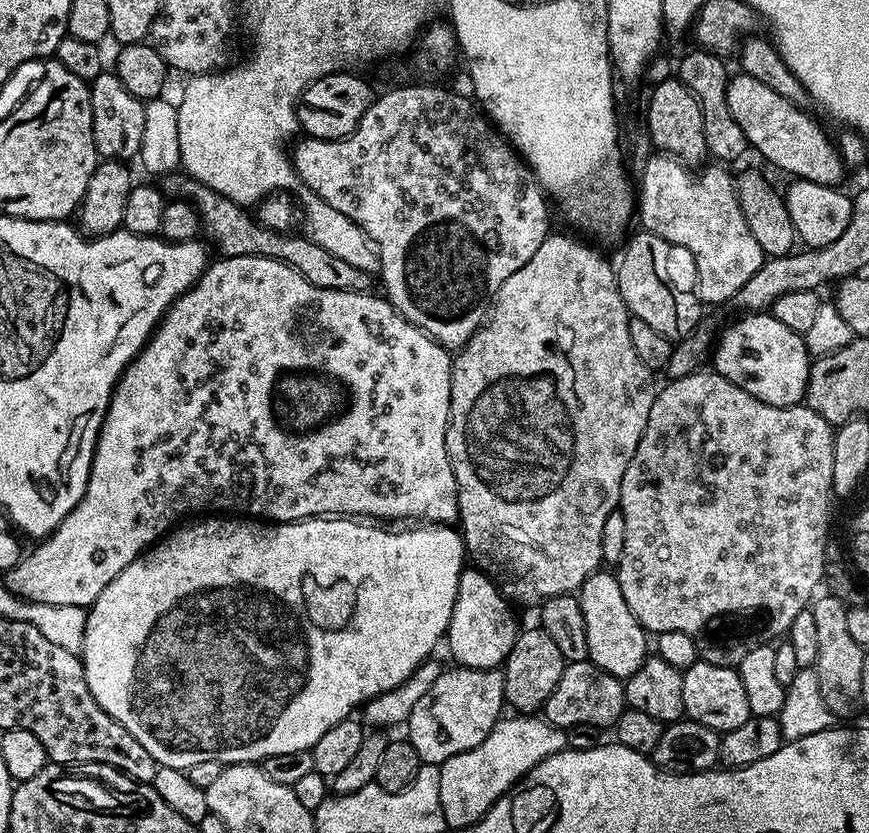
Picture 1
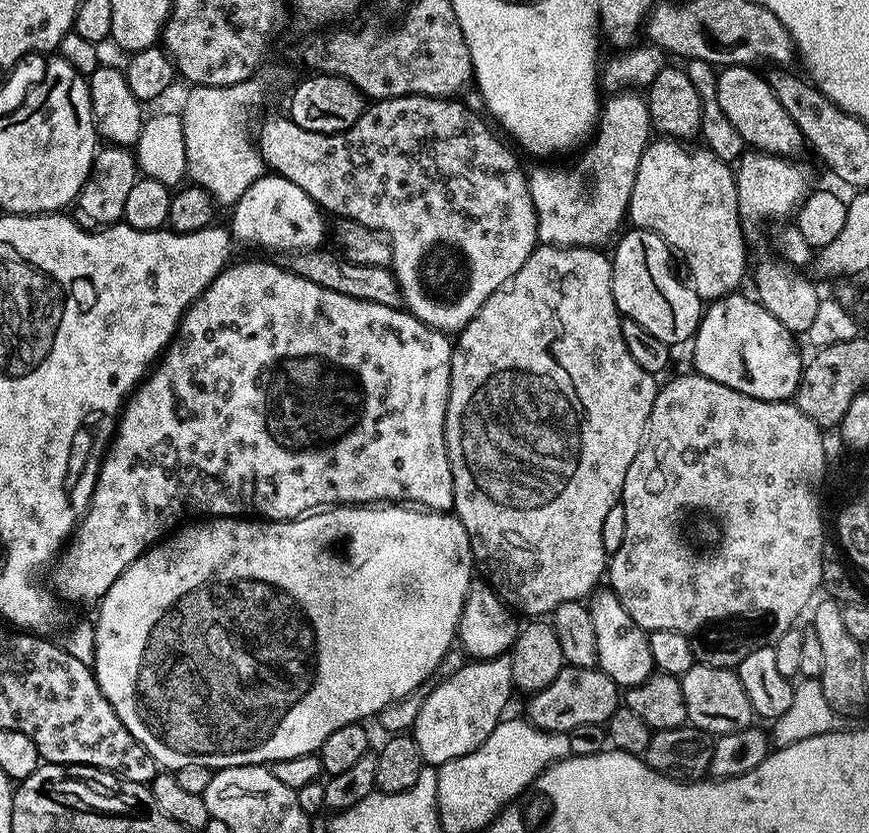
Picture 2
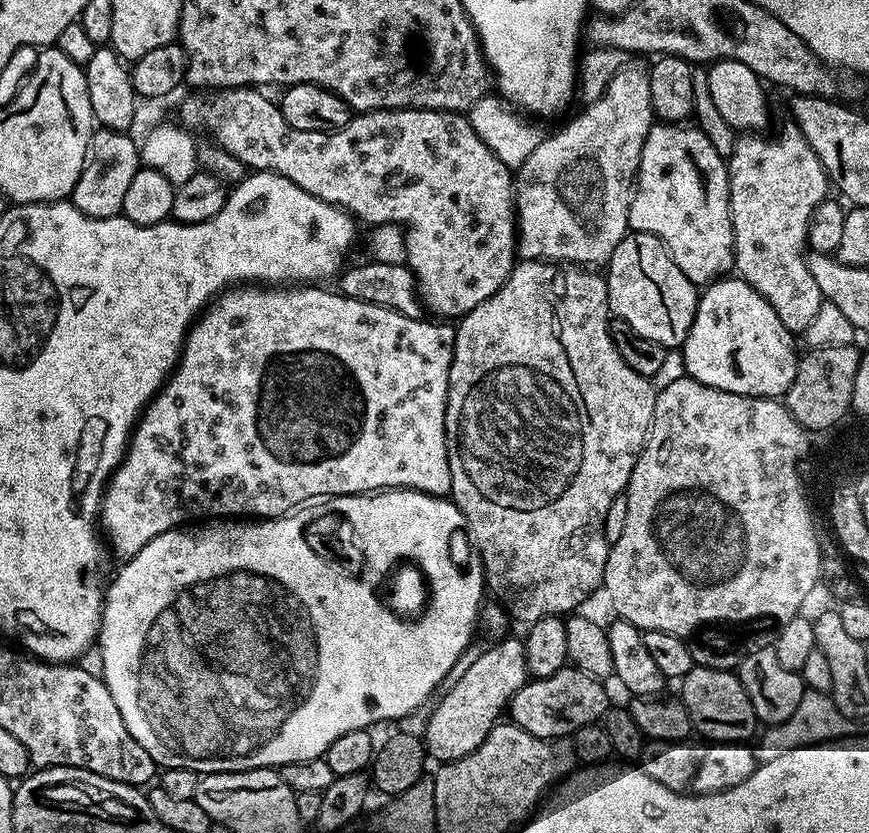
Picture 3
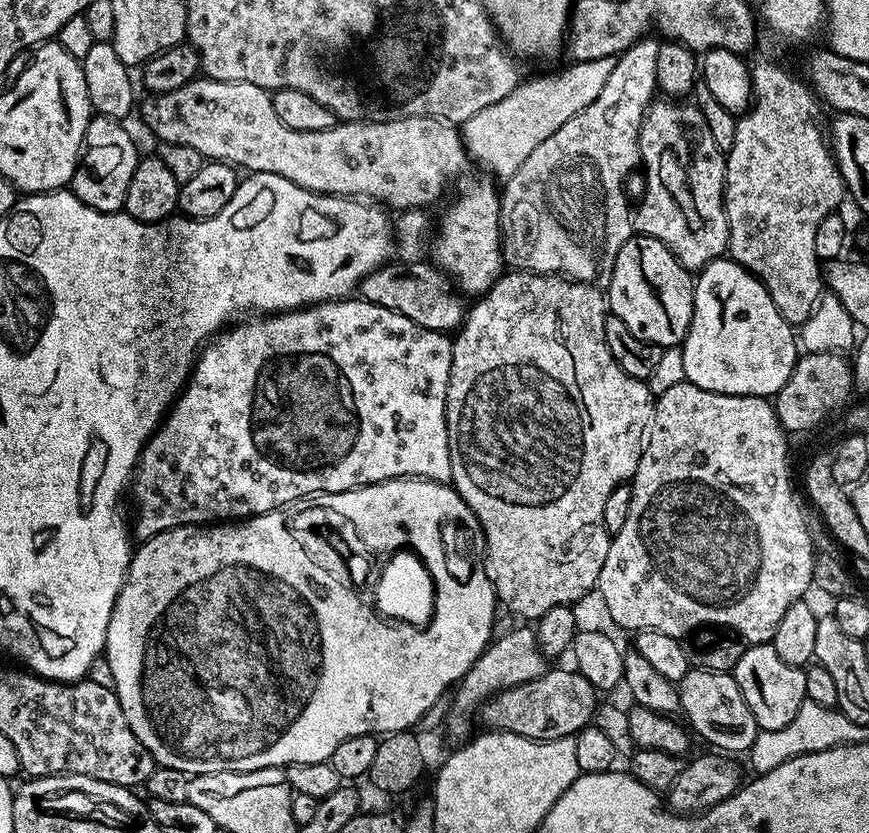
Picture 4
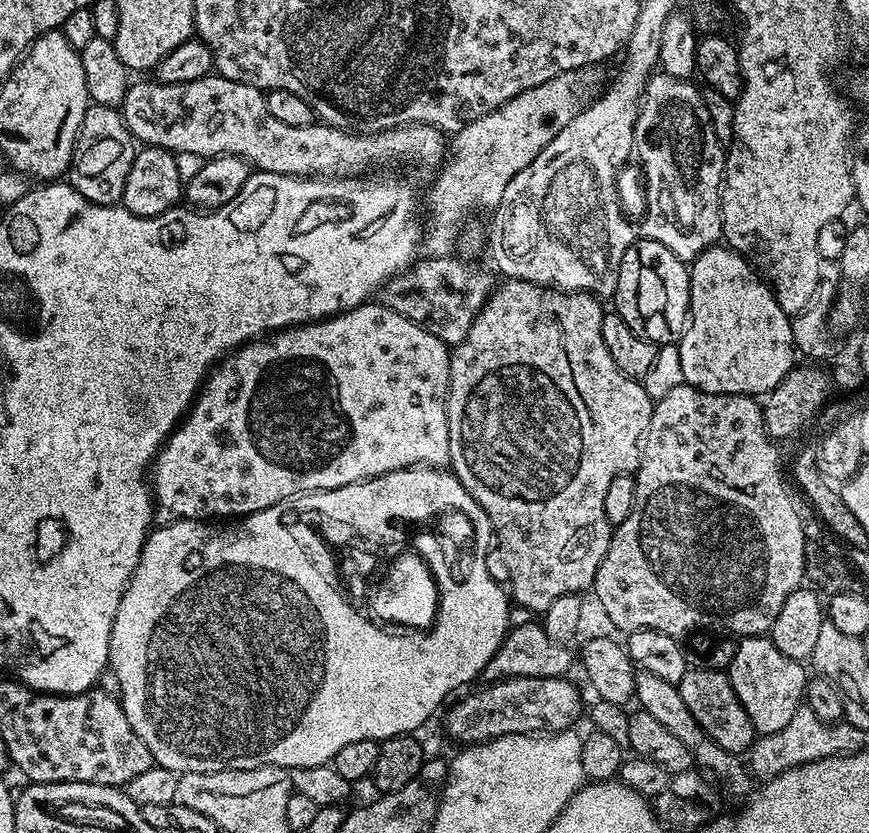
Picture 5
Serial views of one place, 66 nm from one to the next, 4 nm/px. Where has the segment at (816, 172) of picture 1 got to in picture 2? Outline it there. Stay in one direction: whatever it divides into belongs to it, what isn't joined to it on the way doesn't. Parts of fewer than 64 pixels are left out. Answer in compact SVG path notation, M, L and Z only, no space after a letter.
M724 66L719 69L716 81L718 82L718 104L726 118L730 118L734 130L742 134L745 145L761 152L769 152L771 156L797 155L800 147L804 148L806 141L794 124L794 118L782 108L782 102L774 94L763 75L759 76L757 69L752 66Z

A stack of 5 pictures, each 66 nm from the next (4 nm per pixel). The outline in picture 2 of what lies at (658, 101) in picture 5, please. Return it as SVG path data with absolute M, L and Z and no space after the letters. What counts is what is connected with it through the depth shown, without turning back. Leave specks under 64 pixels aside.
M671 138L653 139L640 159L638 174L634 178L634 190L630 194L630 202L628 203L627 219L629 221L632 220L631 223L635 225L635 227L645 228L646 230L650 230L654 234L661 236L662 239L668 243L669 249L671 249L679 259L680 256L684 259L684 264L688 267L689 277L687 276L687 279L690 281L690 287L700 295L701 301L711 302L720 300L723 296L731 296L737 289L739 289L736 287L743 282L744 275L746 275L747 272L749 275L750 260L748 264L748 244L744 241L744 239L746 239L746 233L744 230L744 223L740 220L740 211L738 210L738 190L736 189L736 178L733 169L729 167L725 161L716 157L713 152L707 150L699 151L700 152L691 152L691 150L688 149L688 146L685 146L679 140L673 140Z

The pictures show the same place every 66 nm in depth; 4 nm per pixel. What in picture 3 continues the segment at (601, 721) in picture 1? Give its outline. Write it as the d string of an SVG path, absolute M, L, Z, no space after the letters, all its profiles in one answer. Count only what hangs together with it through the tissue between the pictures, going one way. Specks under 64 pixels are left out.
M565 666L549 676L529 679L522 690L514 694L506 709L506 716L511 723L526 730L526 734L533 738L568 738L582 726L603 721L604 713L610 707L608 692L604 687L601 681L595 680L590 674Z

